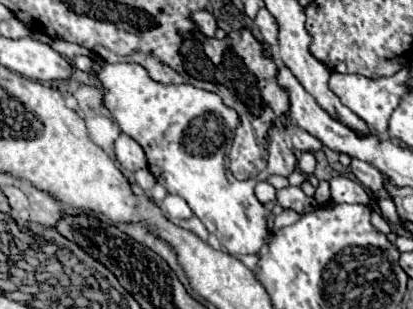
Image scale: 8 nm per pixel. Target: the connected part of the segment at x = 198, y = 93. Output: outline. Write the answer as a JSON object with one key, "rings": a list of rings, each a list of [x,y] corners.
{"rings":[[[97,63],[97,73],[105,87],[103,99],[107,109],[113,113],[121,131],[143,147],[149,171],[155,175],[157,183],[161,183],[171,195],[183,197],[207,231],[217,235],[227,253],[259,253],[267,243],[269,229],[265,207],[257,201],[253,189],[269,175],[287,177],[297,165],[293,149],[283,139],[281,123],[273,123],[269,129],[269,161],[265,171],[249,181],[237,181],[231,175],[227,179],[225,145],[227,137],[231,139],[241,121],[231,107],[225,107],[217,93],[193,85],[157,83],[137,63]]]}

